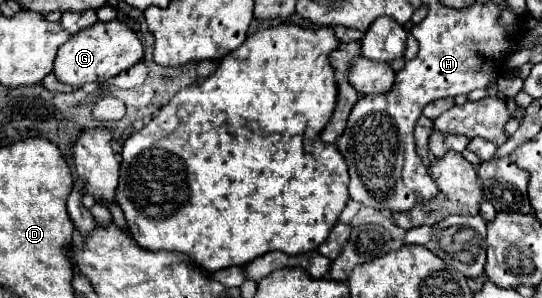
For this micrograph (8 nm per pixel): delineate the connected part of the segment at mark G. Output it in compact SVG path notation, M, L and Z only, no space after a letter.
M112 20L106 24L96 22L94 26L80 30L64 46L60 46L54 62L54 74L60 82L70 84L74 88L82 88L86 82L104 84L110 78L136 66L142 58L144 58L144 46L140 38L122 20Z

